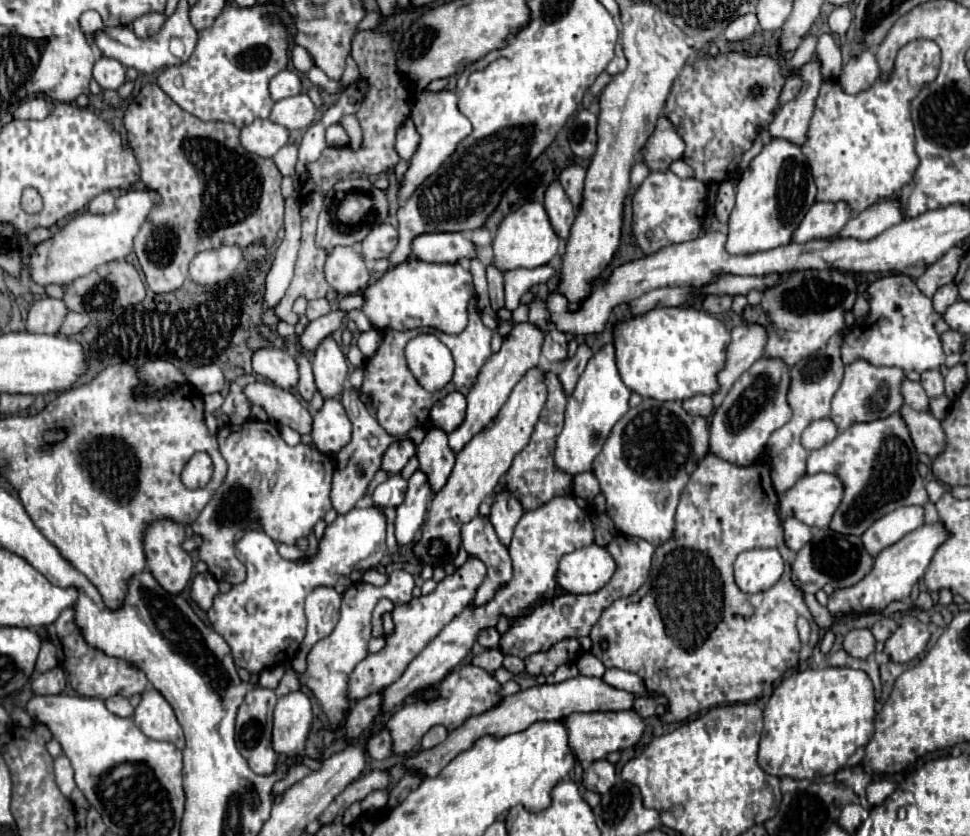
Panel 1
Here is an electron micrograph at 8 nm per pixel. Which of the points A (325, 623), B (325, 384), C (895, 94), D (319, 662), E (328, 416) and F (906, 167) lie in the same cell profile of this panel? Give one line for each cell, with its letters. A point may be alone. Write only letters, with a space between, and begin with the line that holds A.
A
B
C F
D
E

